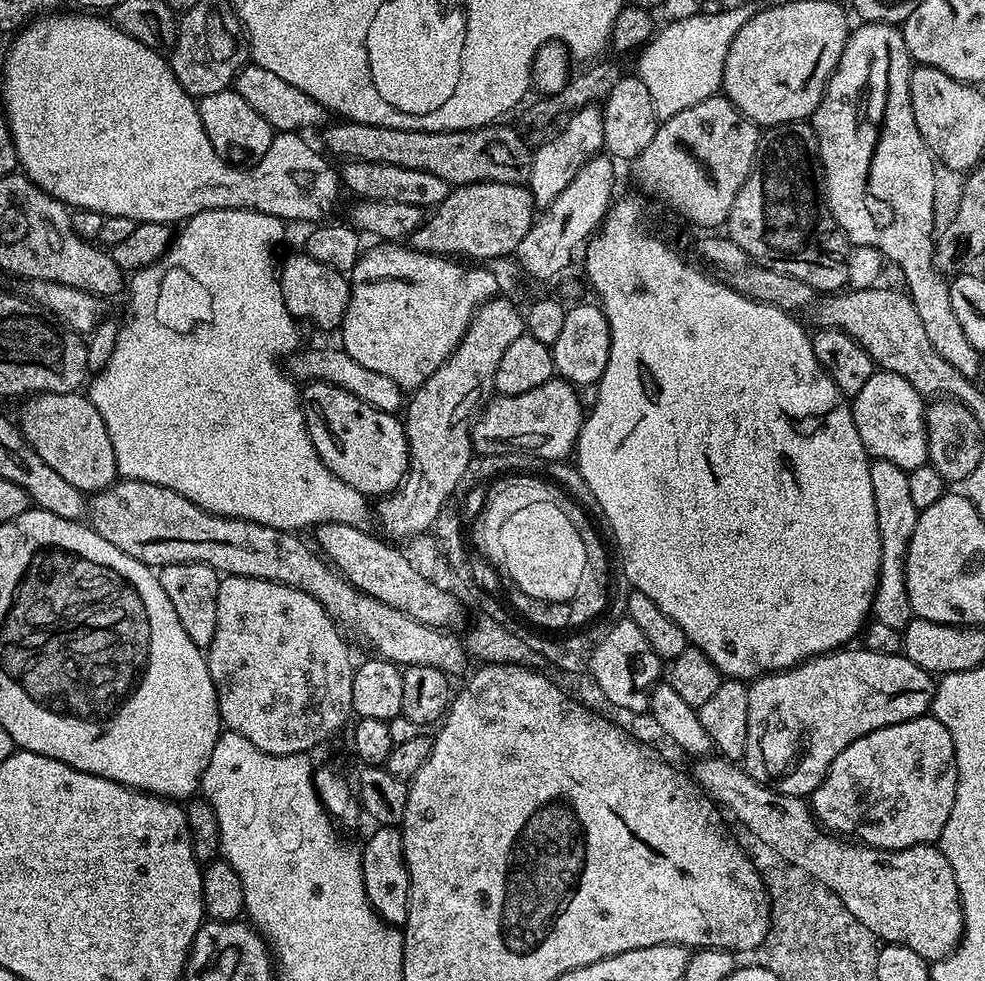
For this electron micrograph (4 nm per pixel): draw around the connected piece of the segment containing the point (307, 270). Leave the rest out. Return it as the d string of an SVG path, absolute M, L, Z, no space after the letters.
M300 250L285 260L283 257L278 273L286 310L290 310L290 314L295 316L297 321L313 320L318 327L332 333L339 329L350 302L350 280L345 273L330 266L322 266L322 262L310 258Z

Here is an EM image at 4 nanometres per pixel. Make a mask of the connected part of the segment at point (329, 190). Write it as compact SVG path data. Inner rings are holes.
M71 10L72 12L60 12L57 11L55 14L41 14L28 21L23 28L19 29L11 37L12 45L8 48L8 57L4 60L4 108L2 108L3 115L8 117L8 128L12 131L12 141L16 147L16 159L19 167L22 169L23 175L27 176L29 180L34 181L36 185L42 190L46 190L54 198L58 198L63 204L68 205L69 209L75 210L81 208L82 210L94 210L98 214L105 216L121 216L122 218L130 218L131 220L137 221L141 224L162 224L165 226L172 226L175 220L179 222L187 222L192 216L202 214L203 211L214 211L216 209L231 208L231 209L252 209L255 212L261 212L262 214L272 215L274 218L283 221L290 222L290 220L316 220L312 222L320 222L332 212L332 207L336 204L336 199L340 196L340 190L342 192L342 181L341 173L335 168L332 169L328 165L329 157L325 155L323 151L315 152L306 141L305 138L299 131L281 131L279 134L273 135L272 141L270 142L270 150L266 150L266 154L262 154L260 160L255 161L251 166L252 168L235 168L232 164L227 164L229 161L225 157L220 156L215 150L214 146L210 142L210 138L206 134L206 130L202 126L202 118L200 117L200 110L197 101L190 94L186 94L186 90L178 82L178 78L174 78L172 73L171 63L167 59L164 60L159 51L150 46L142 46L142 42L138 42L138 38L130 38L130 34L126 34L122 30L118 30L115 24L112 23L111 19L105 18L100 14L85 14L80 10Z

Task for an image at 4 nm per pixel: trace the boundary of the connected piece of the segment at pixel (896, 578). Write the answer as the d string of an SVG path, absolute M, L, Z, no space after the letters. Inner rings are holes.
M872 460L868 465L868 469L870 470L870 486L874 486L874 510L878 514L878 534L880 535L880 573L876 583L876 593L872 599L871 619L882 626L890 626L891 628L902 630L914 619L910 598L906 590L906 570L904 567L906 566L908 543L914 534L918 509L916 509L913 500L910 498L910 478L908 473L898 466L894 466L894 462L886 462L885 460Z

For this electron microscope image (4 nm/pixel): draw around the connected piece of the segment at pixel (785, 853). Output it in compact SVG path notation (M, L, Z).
M708 754L695 761L694 779L717 805L729 808L740 828L750 830L766 846L770 846L786 862L798 866L798 870L806 870L810 878L822 882L841 900L866 926L876 935L877 941L884 944L905 944L914 954L924 960L935 962L949 956L961 936L964 935L964 906L958 890L958 882L954 878L954 870L939 847L931 844L919 844L909 848L870 848L867 844L841 839L839 835L825 830L816 819L807 799L790 794L776 792L765 784L758 783L748 775L739 763L724 759L719 754Z

